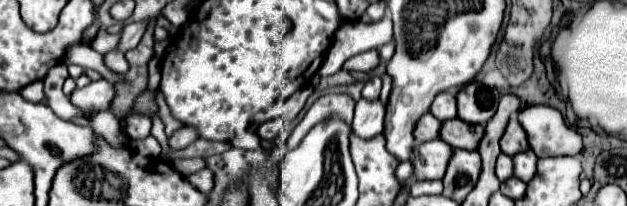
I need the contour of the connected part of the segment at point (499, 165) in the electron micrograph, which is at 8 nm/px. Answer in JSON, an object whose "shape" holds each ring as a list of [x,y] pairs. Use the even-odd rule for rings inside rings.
{"shape":[[[500,153],[498,161],[496,161],[496,175],[498,175],[498,179],[502,183],[514,175],[514,161],[512,161],[512,157]]]}

